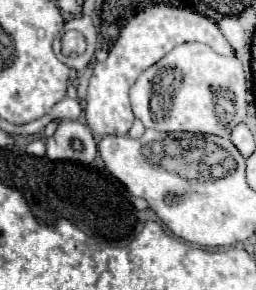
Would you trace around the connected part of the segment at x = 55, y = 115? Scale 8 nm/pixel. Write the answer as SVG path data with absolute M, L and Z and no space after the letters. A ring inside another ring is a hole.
M65 97L63 101L59 101L59 103L51 109L49 115L45 115L45 117L41 119L41 127L39 127L37 131L41 131L51 119L79 119L79 115L81 115L81 105L79 105L79 101Z

